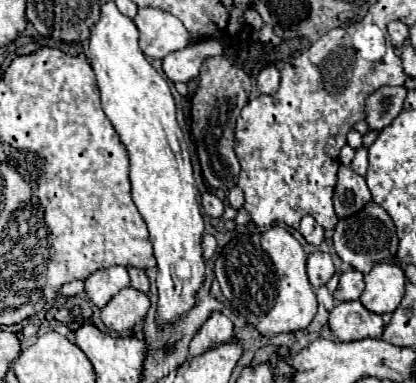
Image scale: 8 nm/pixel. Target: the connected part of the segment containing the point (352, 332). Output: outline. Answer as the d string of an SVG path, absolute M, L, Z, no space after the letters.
M360 300L352 302L340 302L332 308L328 326L332 334L340 342L352 342L352 340L364 340L364 338L380 338L384 330L384 320L380 314L368 312Z

